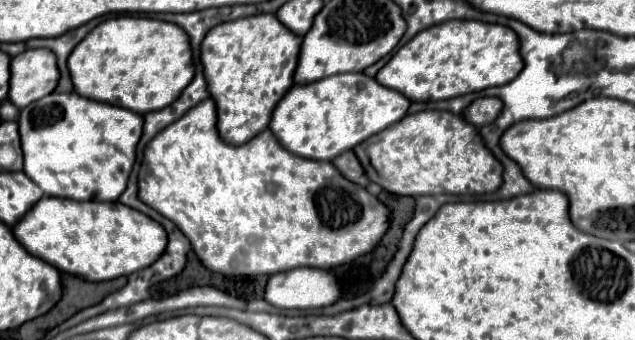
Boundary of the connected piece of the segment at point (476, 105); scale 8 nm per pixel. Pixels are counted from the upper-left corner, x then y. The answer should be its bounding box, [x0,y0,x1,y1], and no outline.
[462,97,502,127]

